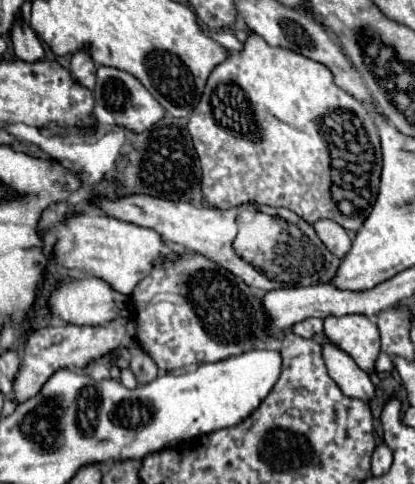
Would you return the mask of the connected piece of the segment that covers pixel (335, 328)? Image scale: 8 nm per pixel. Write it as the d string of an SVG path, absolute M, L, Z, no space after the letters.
M343 315L325 319L327 341L353 357L359 369L375 373L375 361L381 349L377 325L363 315Z

